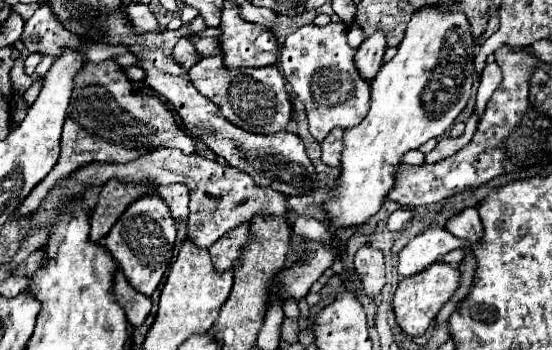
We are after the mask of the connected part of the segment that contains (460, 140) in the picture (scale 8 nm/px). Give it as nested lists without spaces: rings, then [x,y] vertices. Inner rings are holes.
[[[475,111],[472,112],[465,125],[466,131],[461,137],[448,137],[440,140],[437,147],[431,153],[425,155],[426,163],[436,163],[450,157],[471,141],[477,128],[477,114]]]

